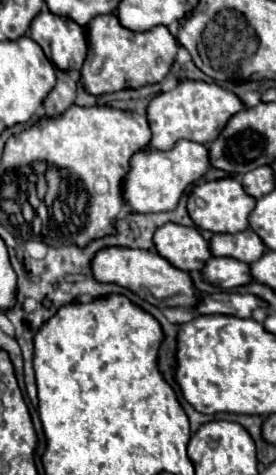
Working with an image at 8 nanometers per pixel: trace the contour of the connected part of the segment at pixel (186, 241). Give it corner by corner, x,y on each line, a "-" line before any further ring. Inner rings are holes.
164,225
156,231
156,249
182,271
200,271
214,255
196,227

